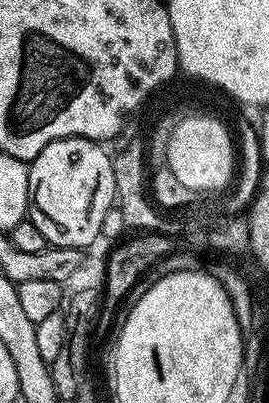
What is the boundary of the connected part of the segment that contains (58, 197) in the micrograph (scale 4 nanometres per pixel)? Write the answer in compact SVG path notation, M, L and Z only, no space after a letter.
M58 138L50 142L37 157L29 162L29 192L32 194L29 220L37 224L41 236L53 246L87 248L94 238L101 235L105 212L117 202L112 155L102 150L98 141L89 138Z

